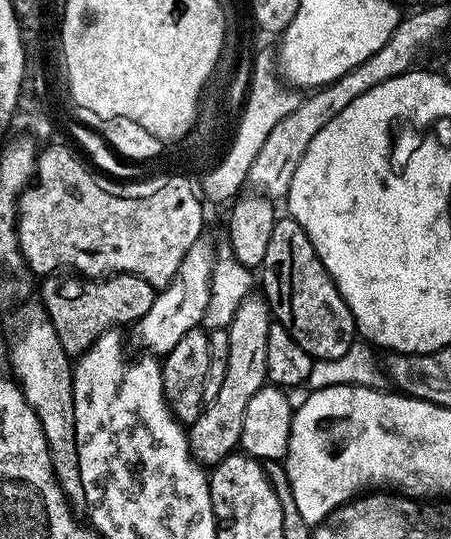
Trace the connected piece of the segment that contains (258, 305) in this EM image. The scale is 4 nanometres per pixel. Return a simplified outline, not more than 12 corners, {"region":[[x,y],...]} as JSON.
{"region":[[253,292],[226,327],[226,376],[187,427],[214,468],[239,447],[254,392],[268,382],[268,300]]}

